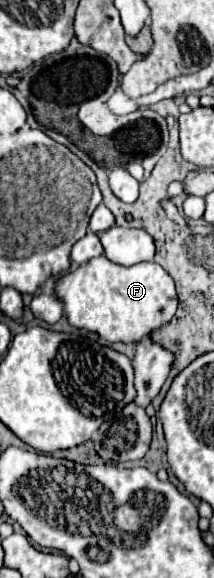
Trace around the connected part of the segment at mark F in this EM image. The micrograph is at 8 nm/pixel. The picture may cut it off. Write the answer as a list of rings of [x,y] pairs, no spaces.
[[[97,256],[73,272],[61,276],[55,284],[55,296],[63,302],[65,316],[71,326],[85,328],[99,334],[109,342],[139,342],[139,338],[153,334],[159,326],[167,324],[177,310],[177,294],[173,278],[157,262],[139,262],[133,266],[119,266],[109,262],[107,256]]]

